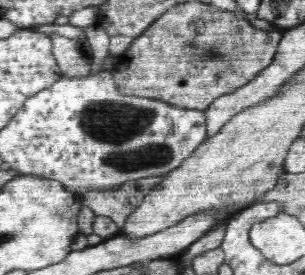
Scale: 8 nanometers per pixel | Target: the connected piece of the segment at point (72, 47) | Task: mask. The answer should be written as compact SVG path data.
M51 35L52 52L54 53L57 65L61 73L67 77L86 76L93 71L93 65L89 58L83 54L83 50L73 43L72 39Z

